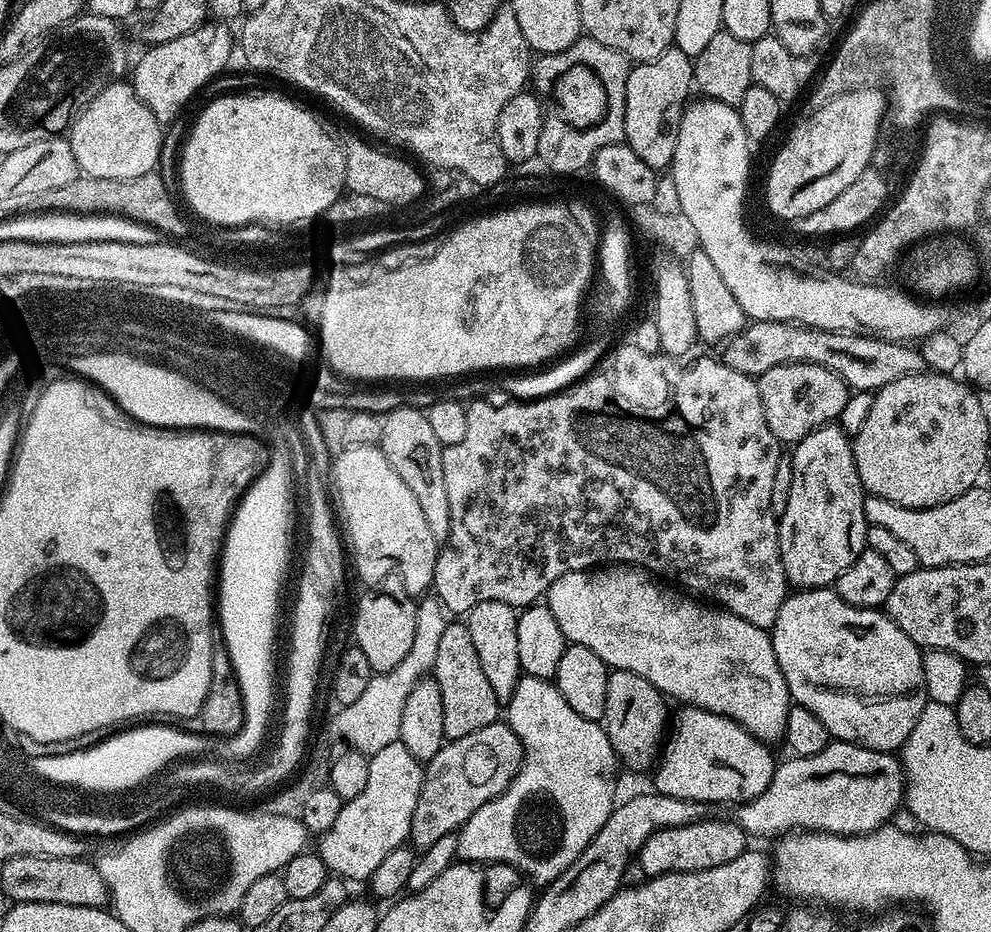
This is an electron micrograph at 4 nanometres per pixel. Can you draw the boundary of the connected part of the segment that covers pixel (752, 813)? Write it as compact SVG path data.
M832 740L825 748L818 750L818 754L810 754L809 756L792 756L788 760L780 760L777 763L774 774L770 778L770 786L766 786L766 790L762 790L762 794L758 794L758 798L747 800L745 804L739 805L735 809L734 819L739 824L740 829L749 837L755 836L772 836L771 838L779 838L787 836L793 832L829 832L835 836L864 836L867 832L873 832L876 828L883 828L889 823L888 820L896 811L901 811L904 804L904 766L899 759L891 752L879 752L878 750L870 750L862 744L847 744L844 740Z

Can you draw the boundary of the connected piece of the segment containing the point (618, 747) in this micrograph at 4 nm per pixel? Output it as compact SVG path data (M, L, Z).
M621 668L609 671L602 727L623 765L640 772L655 763L670 720L665 703L664 694L641 675Z

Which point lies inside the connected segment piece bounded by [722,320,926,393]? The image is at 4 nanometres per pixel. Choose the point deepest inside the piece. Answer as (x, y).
(865, 363)

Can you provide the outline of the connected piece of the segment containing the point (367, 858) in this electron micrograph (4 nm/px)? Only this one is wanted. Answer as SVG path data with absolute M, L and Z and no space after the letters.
M399 739L371 753L368 765L370 779L362 794L353 800L345 800L342 814L338 814L334 826L330 826L330 830L318 840L319 854L326 862L329 873L348 882L371 878L374 870L378 870L382 863L382 858L386 858L386 854L398 846L392 836L407 837L414 806L418 806L418 794L424 781L421 761L416 760Z

